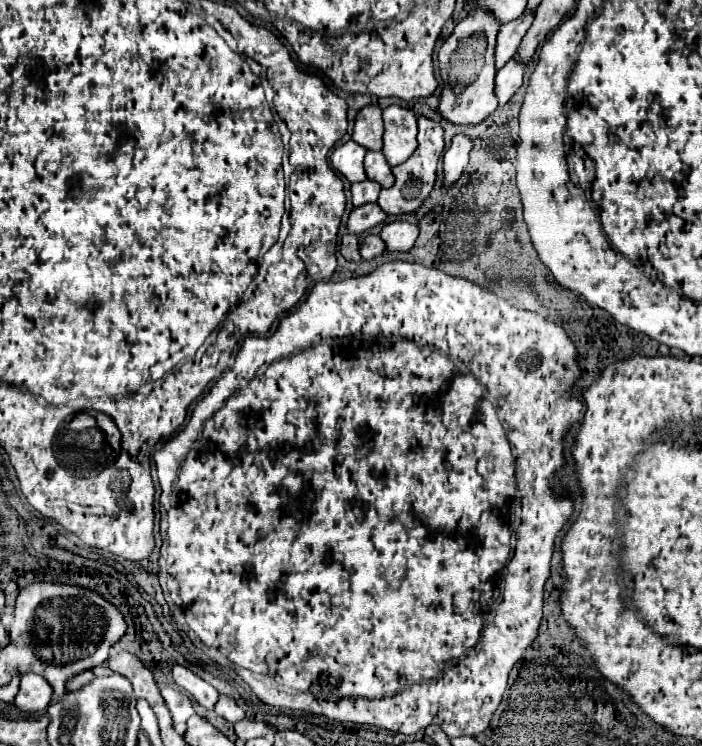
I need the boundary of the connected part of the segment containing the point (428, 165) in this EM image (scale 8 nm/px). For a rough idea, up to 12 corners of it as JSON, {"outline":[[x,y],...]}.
{"outline":[[418,115],[418,149],[380,191],[390,215],[416,211],[444,153],[440,121]]}

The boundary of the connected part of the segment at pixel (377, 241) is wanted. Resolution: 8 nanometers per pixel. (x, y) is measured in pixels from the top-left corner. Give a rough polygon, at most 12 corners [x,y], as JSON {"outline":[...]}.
{"outline":[[366,235],[362,259],[372,259],[386,249],[380,235]]}

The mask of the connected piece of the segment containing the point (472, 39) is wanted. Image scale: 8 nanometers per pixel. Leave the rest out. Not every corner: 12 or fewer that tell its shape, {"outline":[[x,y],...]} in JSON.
{"outline":[[472,9],[438,53],[440,113],[480,123],[496,107],[500,25]]}

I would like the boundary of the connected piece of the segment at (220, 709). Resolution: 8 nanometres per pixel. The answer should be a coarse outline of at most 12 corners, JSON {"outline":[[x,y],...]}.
{"outline":[[228,695],[218,697],[216,715],[236,723],[244,709]]}

